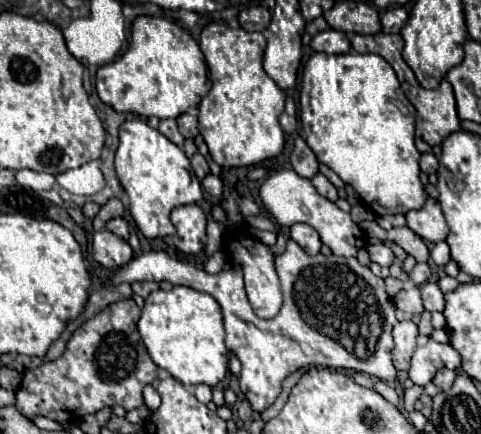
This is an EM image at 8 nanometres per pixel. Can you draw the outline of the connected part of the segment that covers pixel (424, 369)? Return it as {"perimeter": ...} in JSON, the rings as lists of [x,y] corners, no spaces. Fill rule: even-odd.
{"perimeter":[[[429,339],[427,345],[415,349],[413,359],[411,359],[409,379],[415,385],[423,387],[423,385],[427,385],[435,377],[435,373],[441,367],[459,369],[459,365],[461,365],[461,357],[459,357],[459,353],[451,345],[437,343],[437,341]]]}

